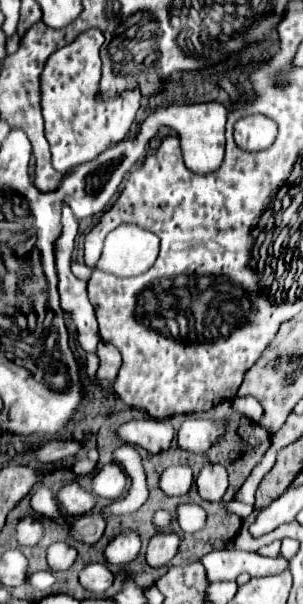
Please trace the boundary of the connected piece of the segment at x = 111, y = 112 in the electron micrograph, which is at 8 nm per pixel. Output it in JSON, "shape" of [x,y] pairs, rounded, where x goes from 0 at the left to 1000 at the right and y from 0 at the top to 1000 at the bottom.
{"shape":[[[320,46],[267,53],[234,73],[195,79],[155,96],[149,116],[135,123],[135,175],[208,175],[208,179],[142,179],[149,225],[168,242],[168,272],[208,291],[234,285],[248,275],[287,265],[314,265],[320,255],[353,248],[366,238],[406,232],[413,222],[426,219],[432,202],[446,199],[452,172],[465,166],[459,146],[399,152],[393,162],[373,169],[327,162],[327,132],[333,132],[327,79],[340,66],[347,63]]]}

